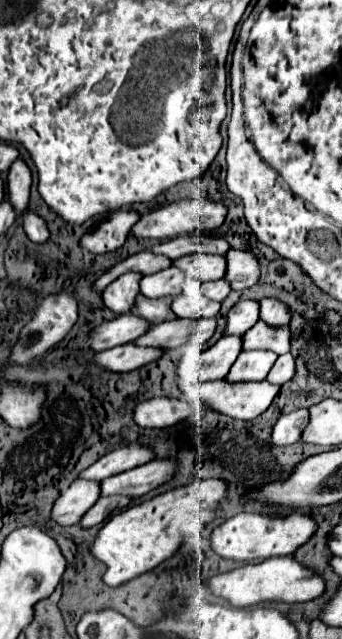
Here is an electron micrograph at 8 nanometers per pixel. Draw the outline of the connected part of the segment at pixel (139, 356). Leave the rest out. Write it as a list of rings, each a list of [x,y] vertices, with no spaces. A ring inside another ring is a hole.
[[[119,345],[101,353],[93,355],[93,363],[97,367],[103,367],[107,371],[133,371],[143,367],[145,363],[151,363],[161,357],[161,349],[153,347],[133,347],[129,345]]]

